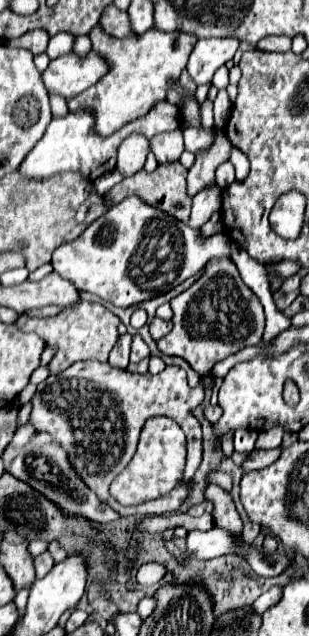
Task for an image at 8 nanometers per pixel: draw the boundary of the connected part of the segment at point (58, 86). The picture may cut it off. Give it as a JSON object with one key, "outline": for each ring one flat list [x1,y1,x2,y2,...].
{"outline":[[70,52,50,60,48,68,42,72,42,82,50,94,60,94,62,98,70,100,88,90,96,80,102,78,104,72,108,72,108,64,96,52,90,52,86,58]]}

